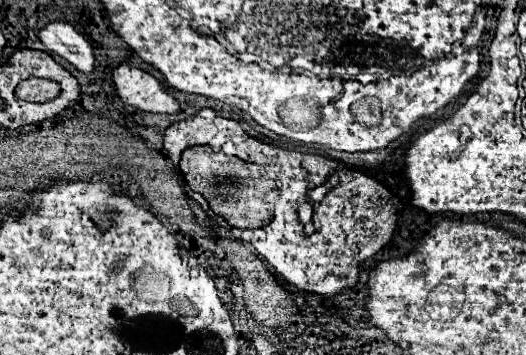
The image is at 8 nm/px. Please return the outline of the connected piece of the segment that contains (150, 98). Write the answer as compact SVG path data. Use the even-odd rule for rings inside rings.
M121 64L113 70L113 86L115 94L125 102L143 112L165 112L177 114L179 102L163 90L163 86L147 72Z

